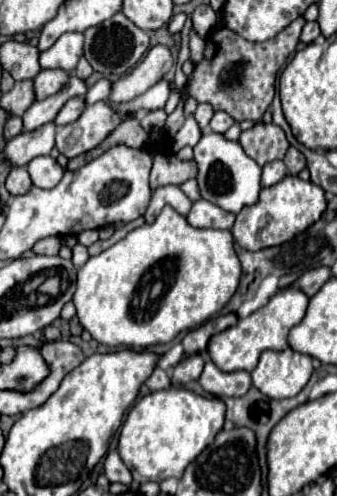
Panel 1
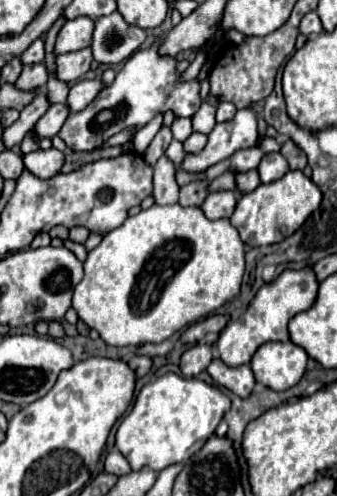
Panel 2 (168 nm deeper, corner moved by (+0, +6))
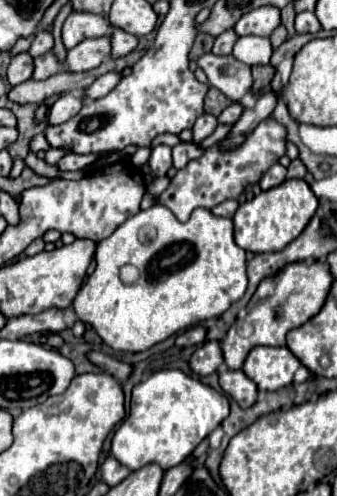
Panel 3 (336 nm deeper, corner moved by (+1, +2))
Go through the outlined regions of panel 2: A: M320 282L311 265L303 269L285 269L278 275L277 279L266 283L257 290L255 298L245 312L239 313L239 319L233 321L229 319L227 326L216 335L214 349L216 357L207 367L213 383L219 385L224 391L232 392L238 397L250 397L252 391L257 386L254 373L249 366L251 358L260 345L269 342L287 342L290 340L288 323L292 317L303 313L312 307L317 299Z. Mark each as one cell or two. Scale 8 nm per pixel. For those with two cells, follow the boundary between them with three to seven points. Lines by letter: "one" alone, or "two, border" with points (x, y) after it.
A: two, border (216, 357), (219, 357), (228, 365), (247, 364)

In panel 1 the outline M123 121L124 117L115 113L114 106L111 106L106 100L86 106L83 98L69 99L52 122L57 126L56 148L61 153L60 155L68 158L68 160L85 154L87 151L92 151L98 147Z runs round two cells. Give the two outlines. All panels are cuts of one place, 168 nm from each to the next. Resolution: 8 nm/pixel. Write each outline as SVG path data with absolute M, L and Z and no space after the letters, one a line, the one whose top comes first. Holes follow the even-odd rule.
M72 98L63 105L62 109L59 110L57 116L53 120L55 126L69 125L69 123L74 123L76 119L81 116L81 113L85 110L86 104L83 98Z
M106 100L85 107L81 116L69 125L56 128L56 148L69 159L92 151L124 121Z

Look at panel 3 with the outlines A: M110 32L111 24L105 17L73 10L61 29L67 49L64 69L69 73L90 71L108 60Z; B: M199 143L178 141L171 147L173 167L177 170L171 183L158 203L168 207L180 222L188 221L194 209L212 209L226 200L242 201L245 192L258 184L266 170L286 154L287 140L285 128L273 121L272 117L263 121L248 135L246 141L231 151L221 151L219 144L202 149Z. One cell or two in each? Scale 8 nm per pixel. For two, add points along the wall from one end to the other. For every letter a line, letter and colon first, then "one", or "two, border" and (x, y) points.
A: two, border (108, 36), (84, 38), (67, 50)
B: two, border (205, 150), (197, 158), (190, 160), (177, 170)

